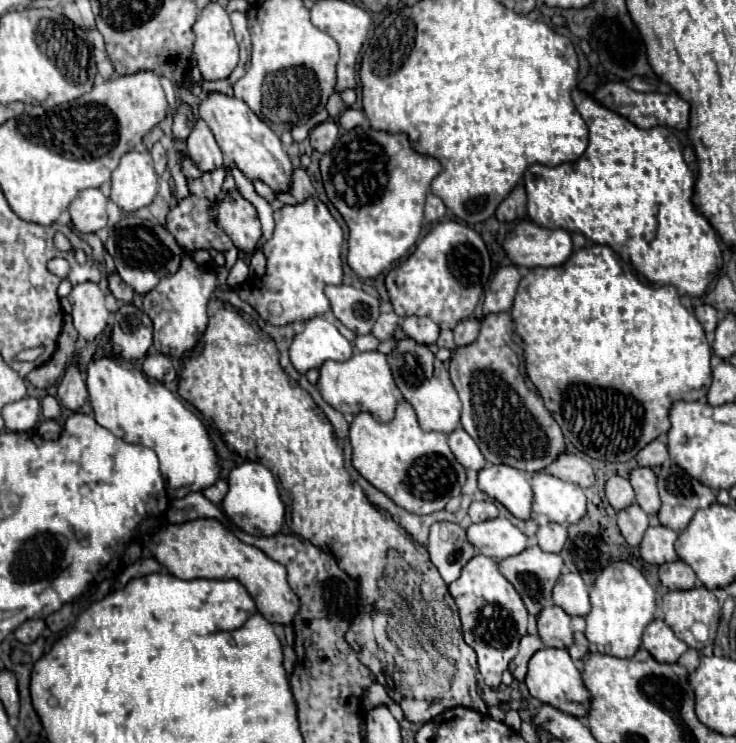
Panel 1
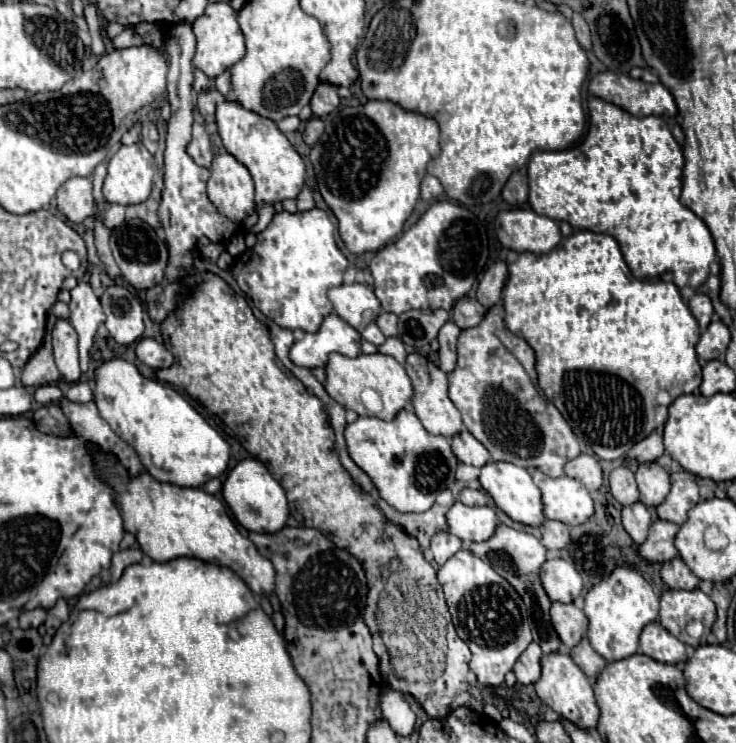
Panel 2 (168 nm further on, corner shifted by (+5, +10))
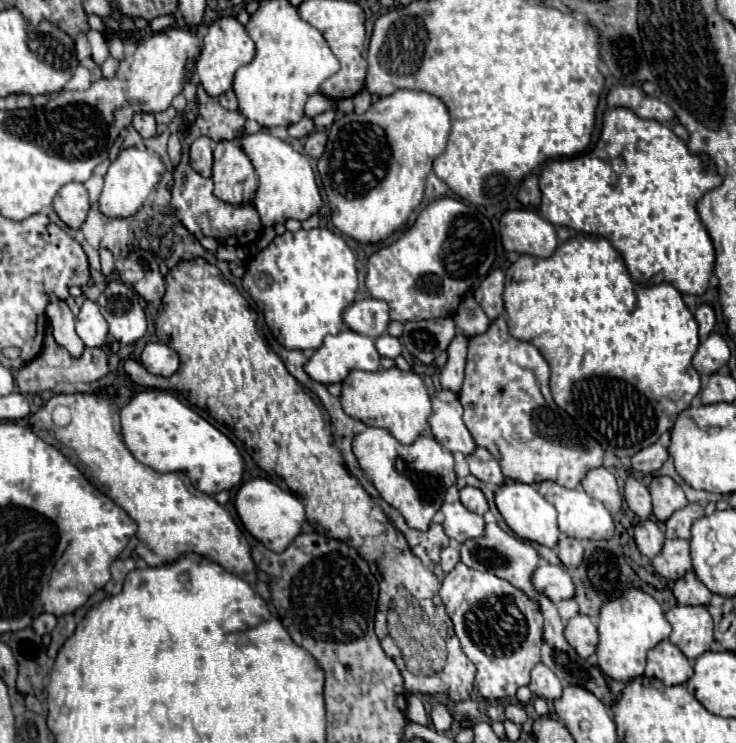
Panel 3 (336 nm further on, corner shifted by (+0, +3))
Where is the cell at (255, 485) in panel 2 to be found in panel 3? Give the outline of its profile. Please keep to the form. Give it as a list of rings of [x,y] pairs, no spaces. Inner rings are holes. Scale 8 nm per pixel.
[[[254,478],[242,484],[234,504],[244,528],[272,552],[284,552],[284,548],[288,548],[294,542],[294,538],[302,532],[302,524],[304,524],[302,502],[298,500],[296,494],[284,492],[278,484],[270,480]]]

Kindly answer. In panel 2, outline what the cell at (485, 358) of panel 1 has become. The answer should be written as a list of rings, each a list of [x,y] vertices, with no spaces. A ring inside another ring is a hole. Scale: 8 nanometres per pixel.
[[[493,305],[477,327],[461,331],[457,341],[457,365],[449,373],[449,397],[461,411],[467,431],[487,447],[493,461],[509,461],[521,467],[537,467],[549,477],[559,477],[563,475],[563,465],[581,453],[579,441],[563,415],[555,409],[555,405],[537,393],[517,357],[501,343],[501,329],[505,329],[503,305]]]

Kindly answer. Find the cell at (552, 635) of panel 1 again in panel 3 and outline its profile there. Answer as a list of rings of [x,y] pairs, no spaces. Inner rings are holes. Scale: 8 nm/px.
[[[584,614],[574,616],[568,622],[564,636],[566,636],[568,644],[578,652],[578,656],[582,656],[582,658],[594,656],[596,644],[598,644],[598,632],[596,632],[594,622],[588,616],[584,616]]]

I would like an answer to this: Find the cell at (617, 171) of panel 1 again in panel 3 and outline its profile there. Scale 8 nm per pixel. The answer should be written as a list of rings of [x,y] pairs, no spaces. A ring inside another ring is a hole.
[[[610,108],[604,112],[600,140],[588,156],[550,160],[544,166],[540,176],[540,214],[552,224],[600,234],[610,240],[620,256],[624,256],[632,280],[640,286],[668,282],[682,294],[704,294],[714,270],[714,246],[700,222],[696,202],[716,186],[720,186],[720,174],[712,160],[692,154],[670,128],[656,120],[638,118],[628,108]]]

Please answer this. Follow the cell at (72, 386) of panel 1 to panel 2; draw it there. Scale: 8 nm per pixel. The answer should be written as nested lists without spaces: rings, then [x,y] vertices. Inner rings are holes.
[[[57,321],[53,329],[53,351],[55,351],[55,363],[61,377],[67,383],[77,383],[81,377],[77,333],[69,321]]]

